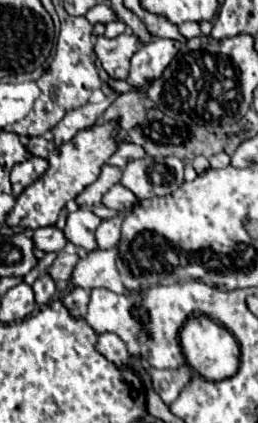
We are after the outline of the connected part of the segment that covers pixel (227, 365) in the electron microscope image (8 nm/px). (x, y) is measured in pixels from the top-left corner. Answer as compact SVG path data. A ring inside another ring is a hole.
M193 315L189 317L181 331L179 331L179 343L181 351L189 351L189 365L193 371L197 371L201 377L209 381L221 381L237 373L239 367L239 343L237 339L219 323L205 315Z

